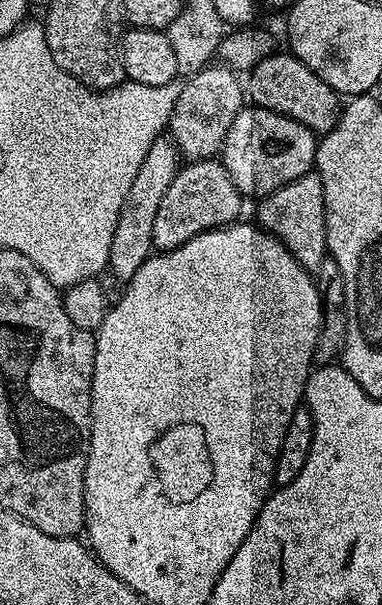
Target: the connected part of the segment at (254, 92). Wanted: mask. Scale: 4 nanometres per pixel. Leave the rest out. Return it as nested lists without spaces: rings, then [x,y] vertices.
[[[276,52],[264,59],[259,65],[247,74],[247,94],[256,105],[262,106],[276,114],[287,116],[299,124],[303,124],[308,130],[324,132],[330,130],[337,122],[337,116],[341,112],[342,103],[339,101],[337,91],[333,90],[307,64],[303,64],[298,58],[289,52]]]

